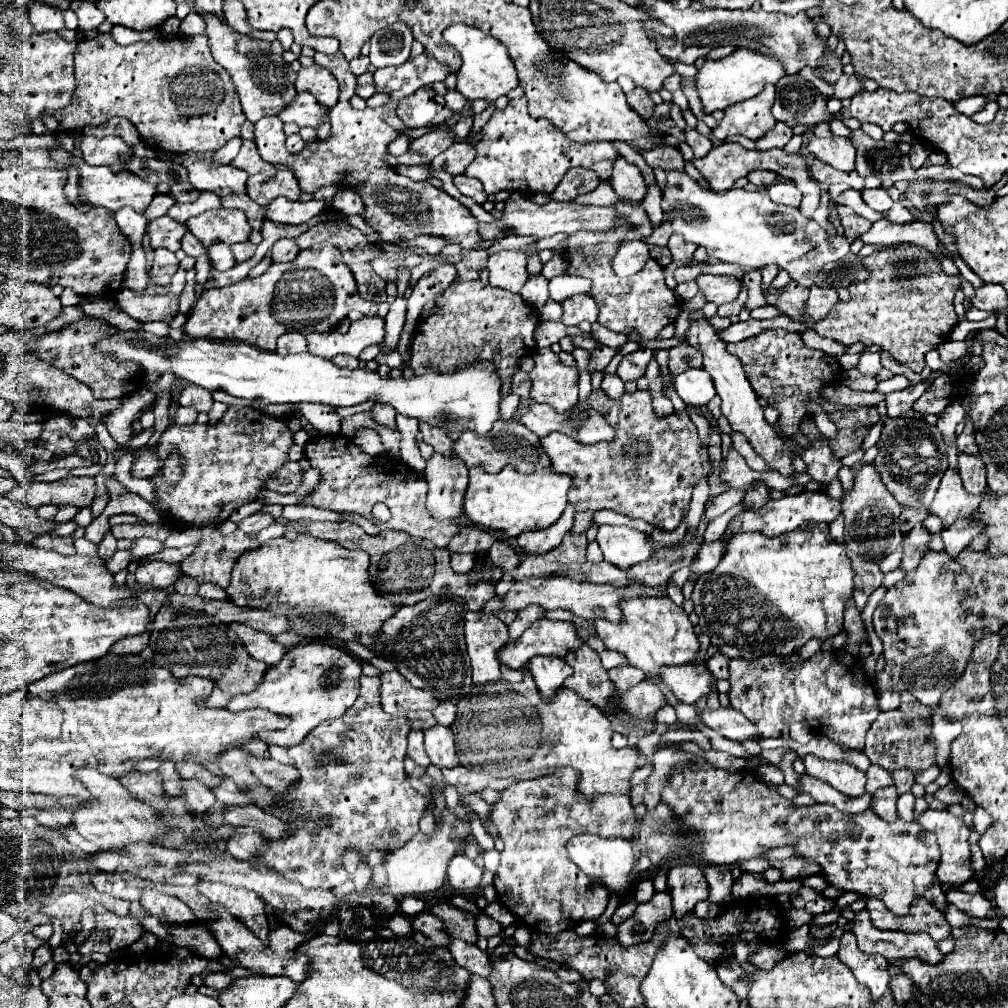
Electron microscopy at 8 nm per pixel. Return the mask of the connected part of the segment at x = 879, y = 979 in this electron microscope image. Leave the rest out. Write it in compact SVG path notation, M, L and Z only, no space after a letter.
M851 930L841 936L841 948L839 948L837 956L843 960L843 964L847 964L853 970L853 974L859 982L865 982L865 986L871 988L873 998L879 998L885 992L885 988L889 986L887 960L883 956L863 954L857 948L857 940Z

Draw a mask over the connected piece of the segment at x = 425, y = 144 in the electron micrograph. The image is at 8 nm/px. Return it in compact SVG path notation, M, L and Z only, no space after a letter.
M437 130L437 132L423 134L417 140L411 140L409 152L419 152L419 154L423 154L427 158L427 162L431 162L437 154L441 154L449 146L451 146L451 136L447 136L445 132Z

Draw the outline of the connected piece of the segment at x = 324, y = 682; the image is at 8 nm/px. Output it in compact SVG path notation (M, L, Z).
M317 642L299 644L289 648L289 652L281 658L281 662L267 670L259 688L255 688L249 694L233 696L227 708L233 712L247 708L263 708L273 714L289 716L291 724L285 730L265 732L267 744L289 748L299 744L321 722L343 716L345 710L351 708L359 696L359 678L361 678L361 662L351 654L335 646Z

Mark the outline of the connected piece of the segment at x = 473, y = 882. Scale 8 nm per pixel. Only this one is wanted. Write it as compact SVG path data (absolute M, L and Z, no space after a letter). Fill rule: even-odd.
M465 854L455 856L449 864L449 884L463 892L463 894L473 894L483 878L483 868L477 866L473 860L469 860Z

